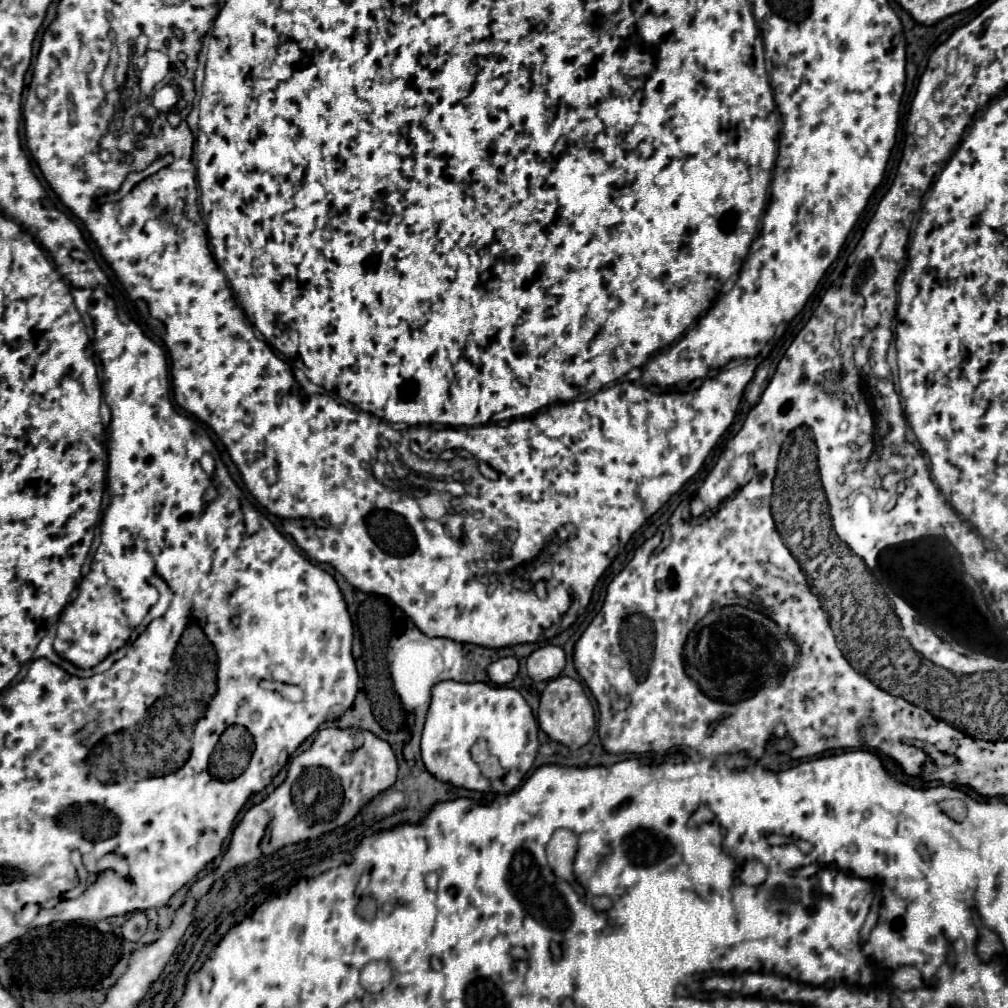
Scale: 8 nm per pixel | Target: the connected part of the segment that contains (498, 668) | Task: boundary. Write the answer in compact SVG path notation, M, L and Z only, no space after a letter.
M513 656L501 658L501 660L491 664L491 670L489 670L491 682L497 684L497 686L505 686L517 676L517 670L519 670L519 664L517 664L517 660Z

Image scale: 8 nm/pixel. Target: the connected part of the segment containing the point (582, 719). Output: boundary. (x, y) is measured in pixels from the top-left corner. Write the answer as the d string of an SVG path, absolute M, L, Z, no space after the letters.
M555 678L547 684L539 704L539 726L555 742L565 746L585 746L595 734L595 710L583 686L573 678Z

